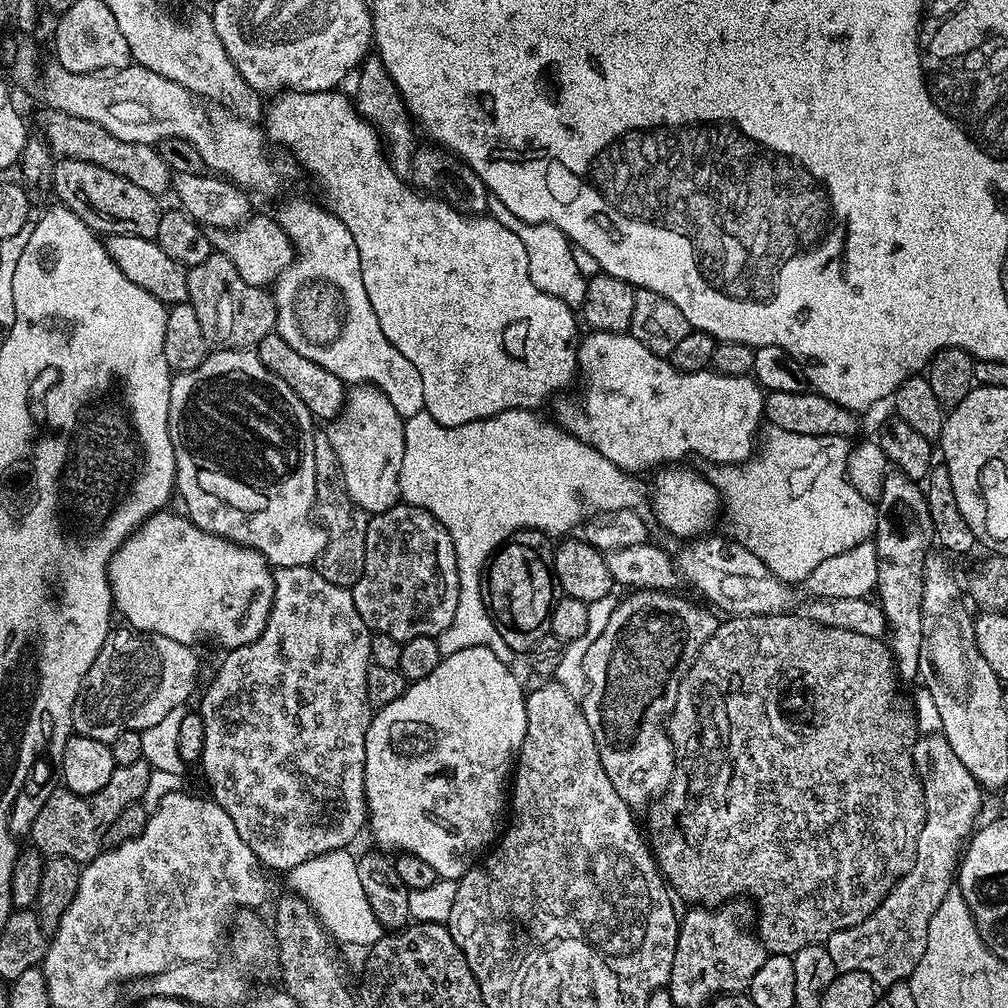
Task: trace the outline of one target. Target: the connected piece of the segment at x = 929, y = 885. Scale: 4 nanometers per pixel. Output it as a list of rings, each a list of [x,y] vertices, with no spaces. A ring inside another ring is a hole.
[[[932,734],[925,740],[928,740],[924,744],[924,756],[928,759],[928,773],[926,771],[923,773],[922,783],[926,816],[922,834],[918,838],[918,854],[914,866],[888,891],[886,898],[876,907],[874,914],[870,914],[870,918],[866,918],[858,926],[838,930],[829,938],[826,945],[830,958],[834,958],[837,973],[870,974],[870,978],[877,986],[907,981],[911,977],[914,966],[918,966],[918,962],[926,950],[926,934],[930,926],[930,918],[934,916],[934,910],[938,910],[938,906],[942,904],[948,891],[953,889],[962,849],[977,823],[976,815],[980,812],[982,789],[975,777],[970,774],[970,770],[966,770],[966,766],[962,766],[962,762],[958,762],[954,750],[950,750],[943,735]]]

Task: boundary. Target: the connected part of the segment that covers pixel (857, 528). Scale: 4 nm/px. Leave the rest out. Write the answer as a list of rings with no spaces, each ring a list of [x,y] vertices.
[[[769,427],[763,433],[758,444],[758,451],[751,460],[746,460],[742,464],[717,464],[707,469],[708,481],[716,487],[716,493],[720,497],[722,505],[722,516],[728,519],[728,524],[732,527],[731,535],[750,549],[765,563],[765,566],[773,572],[778,579],[788,586],[799,585],[814,570],[814,566],[819,566],[821,562],[826,562],[826,558],[834,558],[834,554],[842,554],[854,546],[858,546],[863,540],[869,539],[876,531],[876,509],[873,501],[862,498],[858,490],[854,490],[852,483],[848,481],[848,471],[846,462],[848,461],[849,441],[842,436],[811,436],[810,434],[790,434],[790,430]]]

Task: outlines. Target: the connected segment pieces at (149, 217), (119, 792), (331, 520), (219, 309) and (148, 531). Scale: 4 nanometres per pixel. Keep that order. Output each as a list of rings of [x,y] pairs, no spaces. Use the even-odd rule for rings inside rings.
[[[63,158],[55,161],[50,184],[56,187],[56,196],[63,207],[68,208],[93,232],[105,237],[130,234],[138,238],[155,240],[162,211],[161,201],[150,195],[142,186],[134,186],[130,178],[112,174],[94,162],[78,162]]]
[[[142,759],[130,762],[130,766],[116,767],[114,774],[110,774],[110,782],[106,782],[102,790],[89,796],[74,794],[63,786],[57,787],[50,798],[46,798],[42,810],[38,810],[34,818],[30,833],[31,843],[45,857],[61,856],[70,858],[81,866],[87,864],[105,851],[108,831],[114,818],[118,818],[118,814],[122,814],[126,806],[143,801],[144,791],[153,771],[148,763],[147,759]]]
[[[317,430],[314,434],[314,474],[314,512],[326,534],[326,544],[320,555],[318,567],[322,578],[351,590],[358,582],[358,578],[362,578],[362,566],[366,562],[366,526],[370,516],[357,504],[352,503],[338,466],[338,454],[334,454],[334,446],[330,446],[330,438],[324,430]]]
[[[219,254],[188,269],[187,303],[194,306],[198,326],[202,326],[202,334],[216,350],[252,350],[262,342],[262,338],[266,338],[266,334],[273,332],[276,326],[276,301],[266,293],[264,288],[250,286],[250,282],[243,280],[242,274],[234,270],[234,262]]]
[[[161,510],[149,516],[114,555],[108,563],[108,580],[112,584],[112,603],[115,611],[125,616],[127,623],[138,632],[153,632],[162,634],[166,638],[174,638],[174,642],[182,642],[189,646],[195,645],[195,640],[201,636],[204,640],[217,640],[221,649],[231,650],[238,646],[246,646],[254,642],[266,630],[266,624],[272,613],[274,602],[274,590],[276,589],[276,578],[264,555],[252,548],[243,548],[240,544],[233,544],[230,540],[223,540],[221,536],[215,536],[213,532],[204,532],[194,521],[189,520],[187,515],[180,516],[173,510]]]

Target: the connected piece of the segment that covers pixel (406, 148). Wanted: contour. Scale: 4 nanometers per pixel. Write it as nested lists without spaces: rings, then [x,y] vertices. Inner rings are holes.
[[[375,54],[365,56],[362,61],[360,72],[361,81],[359,83],[358,92],[354,97],[356,111],[359,112],[361,119],[368,121],[368,123],[371,124],[377,132],[379,132],[382,147],[384,149],[384,155],[388,157],[388,164],[396,172],[397,176],[402,176],[405,178],[411,177],[412,154],[414,151],[414,143],[412,144],[412,128],[414,132],[414,124],[410,119],[408,105],[405,100],[400,97],[400,92],[394,86],[394,82],[390,78],[390,74],[386,70],[386,66],[382,66],[379,56]]]

